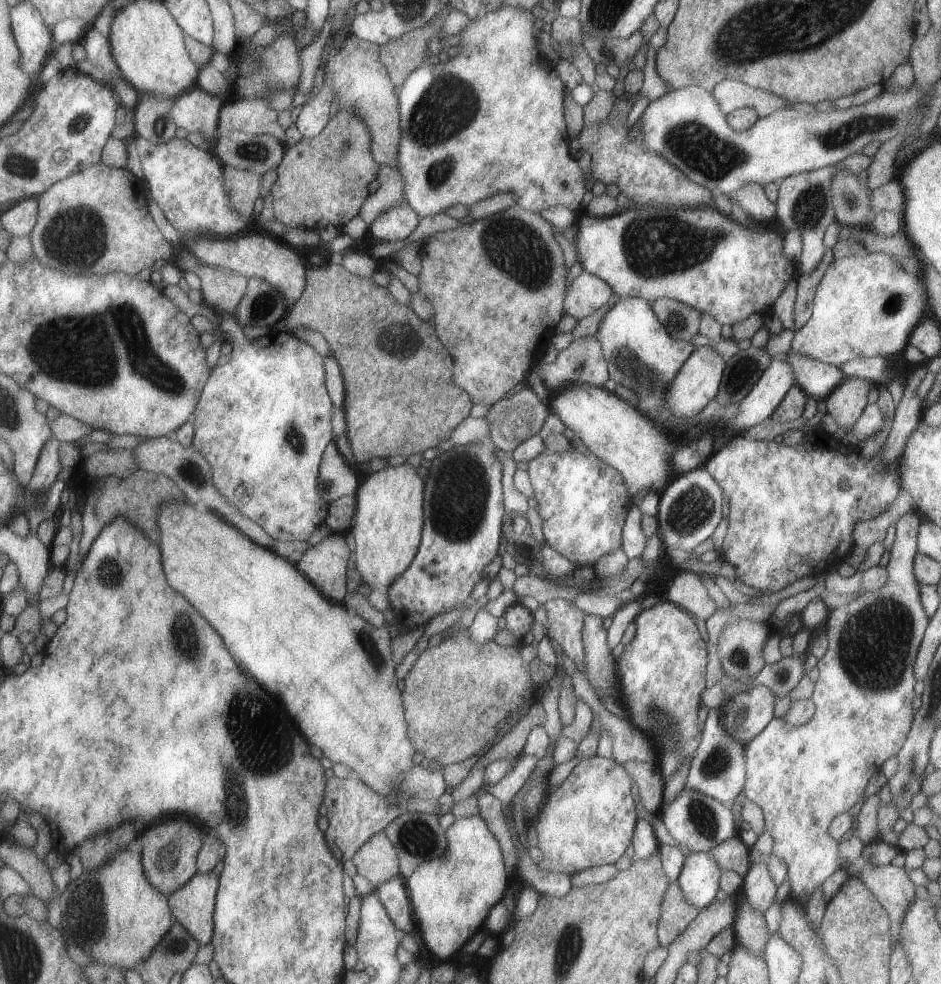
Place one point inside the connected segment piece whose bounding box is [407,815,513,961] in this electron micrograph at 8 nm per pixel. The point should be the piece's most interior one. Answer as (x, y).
(453, 896)

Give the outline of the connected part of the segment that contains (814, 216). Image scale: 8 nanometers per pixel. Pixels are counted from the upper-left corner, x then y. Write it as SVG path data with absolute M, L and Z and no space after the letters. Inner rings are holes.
M861 152L852 153L848 158L832 164L832 166L826 166L826 168L813 170L812 172L791 174L778 183L779 195L776 200L776 218L778 218L778 224L780 225L777 225L777 227L784 232L800 232L802 251L795 256L795 263L802 270L801 274L810 274L822 262L824 252L827 250L823 241L825 232L828 226L835 221L832 191L830 190L834 174L838 172L838 168L854 170L856 174L859 174L872 164L872 160L874 160L874 156L869 157Z

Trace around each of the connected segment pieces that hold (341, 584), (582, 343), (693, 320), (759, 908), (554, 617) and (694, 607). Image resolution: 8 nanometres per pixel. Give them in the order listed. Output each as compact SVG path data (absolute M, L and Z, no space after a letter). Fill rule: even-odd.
M332 532L320 543L308 548L298 564L326 596L338 603L348 603L350 559L354 552L354 547L349 543L347 535Z
M597 336L580 337L560 353L554 364L541 363L542 380L550 393L574 384L604 387L609 379L608 362Z
M658 298L651 307L674 340L690 342L699 333L701 312L696 308L670 298Z
M751 846L751 860L752 866L750 872L744 877L742 894L756 912L765 914L774 904L777 886L768 870L768 857Z
M544 600L549 616L549 635L563 650L576 661L579 669L586 674L585 626L586 611L578 608L571 600Z
M679 571L666 588L668 601L672 601L691 615L707 620L716 610L716 602L710 597L698 573Z

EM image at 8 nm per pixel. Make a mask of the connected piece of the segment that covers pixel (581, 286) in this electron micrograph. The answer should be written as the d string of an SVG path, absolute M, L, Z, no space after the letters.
M583 271L569 288L565 304L566 313L578 320L585 319L608 302L610 296L612 296L612 288L604 280Z

